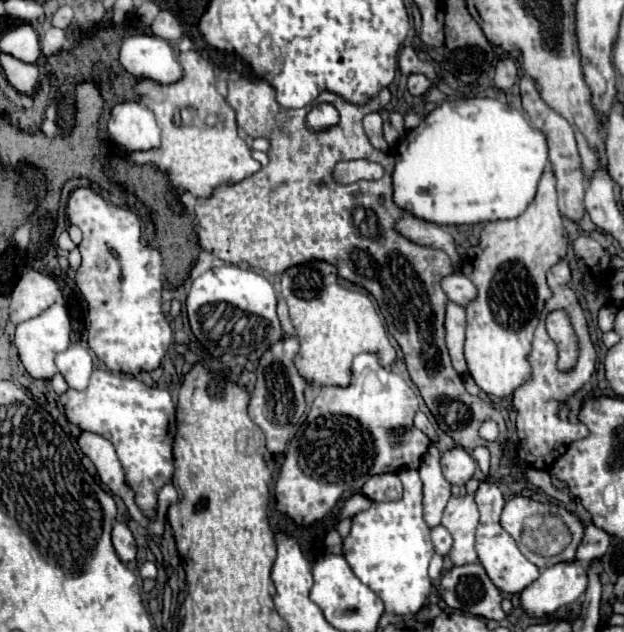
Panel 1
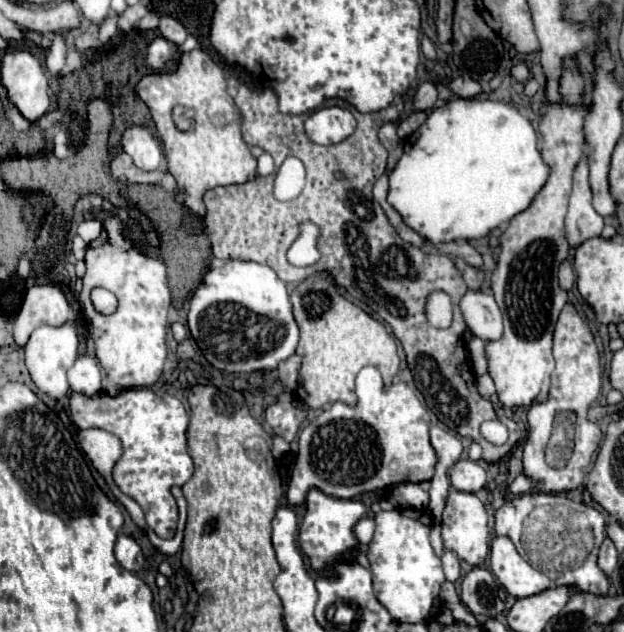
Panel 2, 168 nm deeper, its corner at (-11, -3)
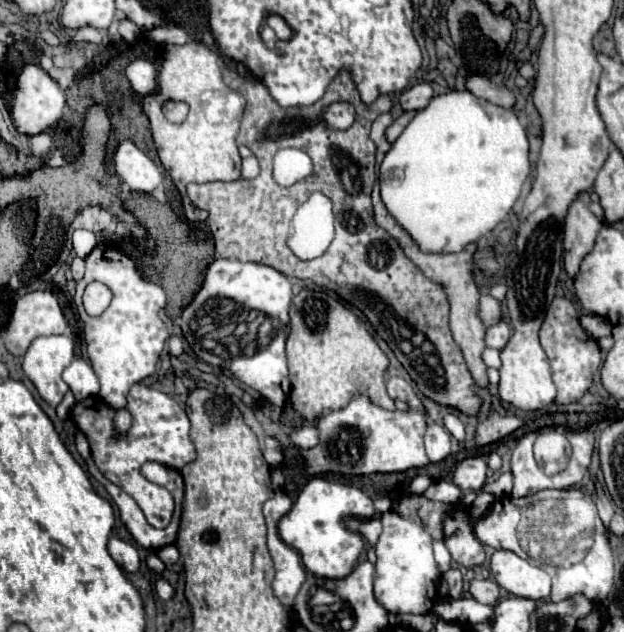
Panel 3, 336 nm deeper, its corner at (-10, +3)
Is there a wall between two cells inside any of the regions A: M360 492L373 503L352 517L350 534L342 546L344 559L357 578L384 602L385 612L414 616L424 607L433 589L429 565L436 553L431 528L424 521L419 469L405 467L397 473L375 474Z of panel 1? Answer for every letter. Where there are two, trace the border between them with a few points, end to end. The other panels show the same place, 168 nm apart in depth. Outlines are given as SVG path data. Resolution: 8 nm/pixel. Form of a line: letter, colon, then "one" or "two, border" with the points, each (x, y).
A: two, border (397, 473), (402, 486), (402, 493), (399, 498), (397, 500), (373, 502)

